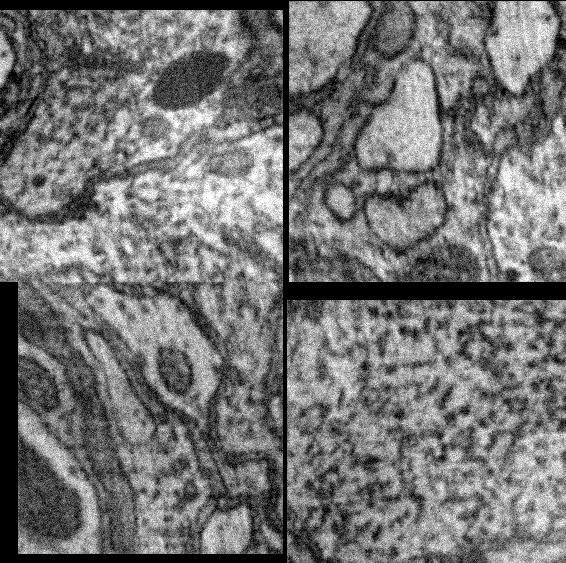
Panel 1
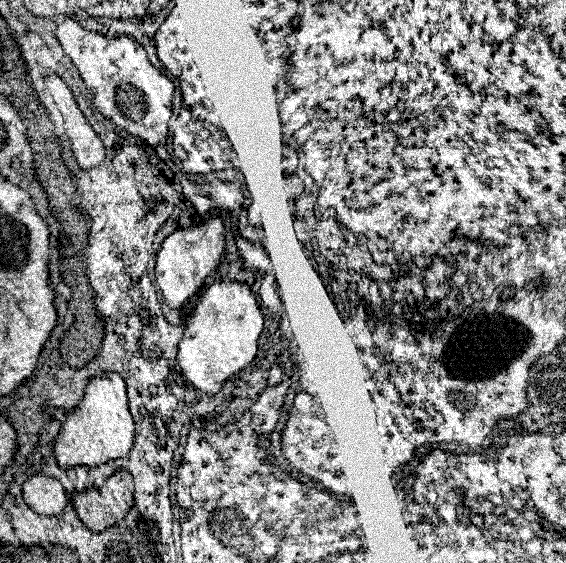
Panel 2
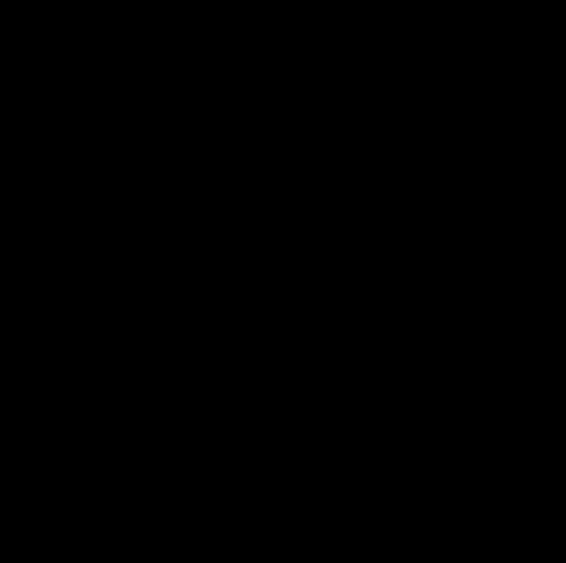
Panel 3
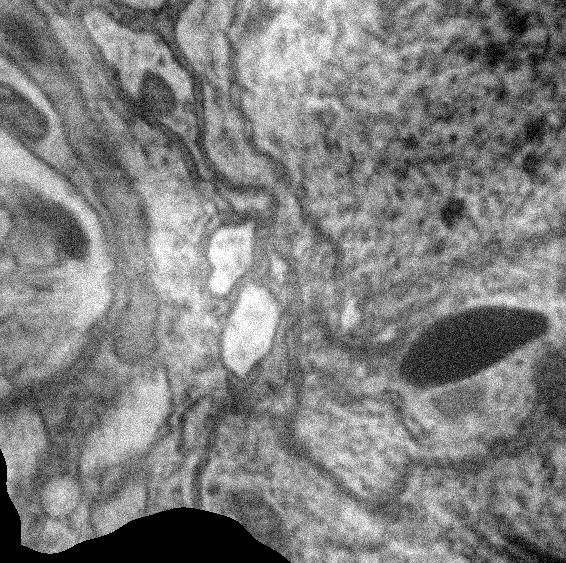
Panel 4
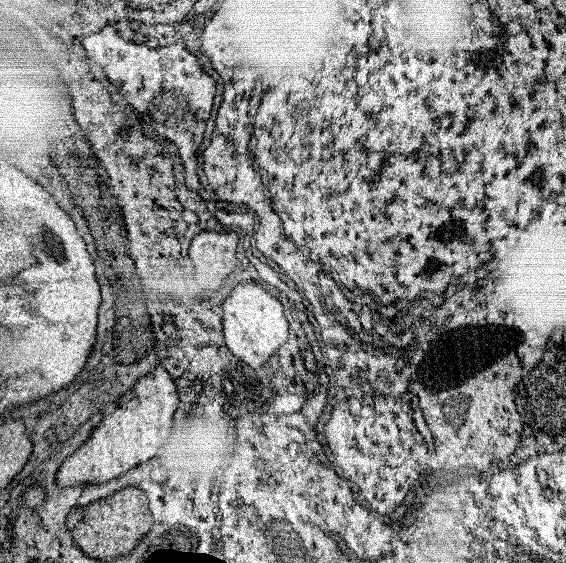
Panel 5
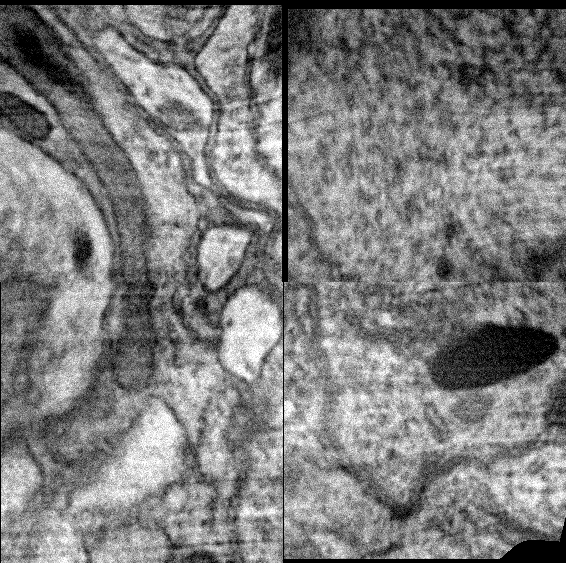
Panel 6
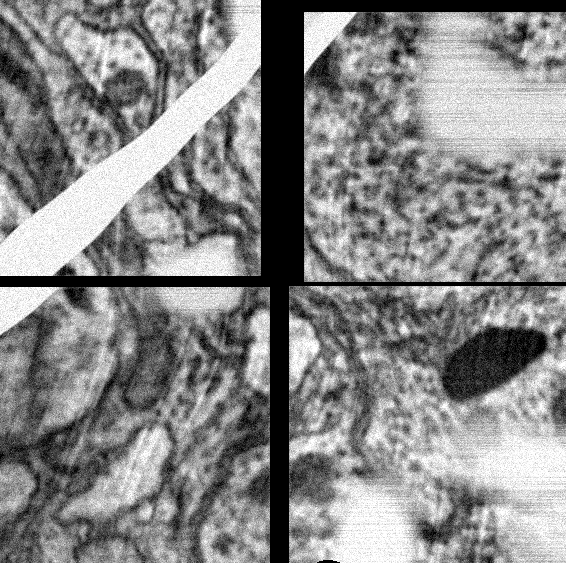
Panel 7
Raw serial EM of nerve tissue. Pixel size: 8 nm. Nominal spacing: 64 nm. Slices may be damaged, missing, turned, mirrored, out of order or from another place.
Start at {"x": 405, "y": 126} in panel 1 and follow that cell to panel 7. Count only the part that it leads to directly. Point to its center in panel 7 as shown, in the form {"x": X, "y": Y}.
{"x": 136, "y": 474}

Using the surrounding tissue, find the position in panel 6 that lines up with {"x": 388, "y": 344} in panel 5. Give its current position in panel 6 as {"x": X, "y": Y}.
{"x": 393, "y": 333}

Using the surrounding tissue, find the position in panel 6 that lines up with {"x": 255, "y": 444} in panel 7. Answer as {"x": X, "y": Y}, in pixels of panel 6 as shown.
{"x": 263, "y": 431}

